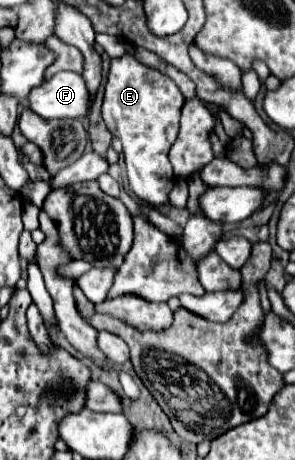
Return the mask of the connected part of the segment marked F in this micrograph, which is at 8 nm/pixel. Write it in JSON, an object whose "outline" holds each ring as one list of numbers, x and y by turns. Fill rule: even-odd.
{"outline":[[59,71,49,81,33,89,27,101,43,119,77,119,87,115,91,95,79,73]]}

